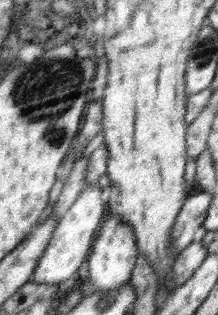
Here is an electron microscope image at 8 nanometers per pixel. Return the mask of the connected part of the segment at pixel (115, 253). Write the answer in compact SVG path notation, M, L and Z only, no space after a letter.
M109 215L109 220L105 221L105 226L101 227L101 232L97 236L93 251L89 255L85 270L85 278L91 285L97 287L98 290L109 291L120 289L122 285L126 285L131 280L139 253L133 228L121 222L119 215Z

